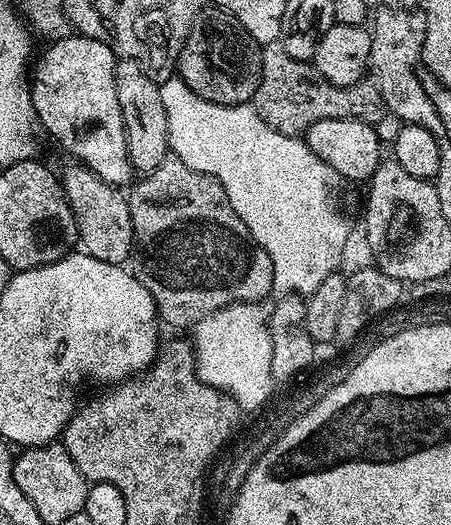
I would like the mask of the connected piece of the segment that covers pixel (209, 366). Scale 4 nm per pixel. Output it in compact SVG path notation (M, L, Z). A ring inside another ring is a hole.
M234 302L193 326L195 373L205 384L228 394L243 412L266 407L272 401L271 393L277 389L271 371L271 327L263 308L257 302Z

